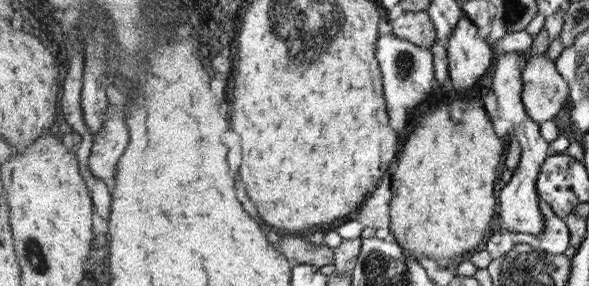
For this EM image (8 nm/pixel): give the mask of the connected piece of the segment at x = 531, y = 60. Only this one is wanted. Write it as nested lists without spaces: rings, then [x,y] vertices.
[[[546,55],[530,56],[523,67],[523,107],[533,122],[552,120],[569,105],[569,84]]]

